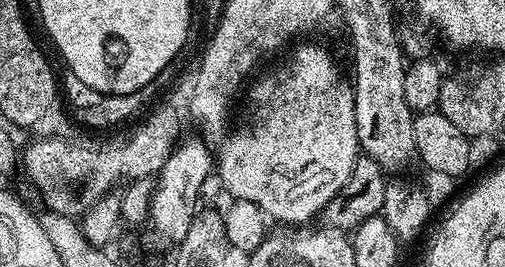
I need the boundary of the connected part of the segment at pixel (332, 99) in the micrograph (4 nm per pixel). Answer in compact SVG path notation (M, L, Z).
M299 45L277 69L251 82L252 90L250 85L247 93L252 104L252 118L236 130L233 128L223 138L220 153L218 149L218 177L220 173L220 181L233 193L231 196L235 200L250 200L264 215L280 221L276 223L292 225L309 222L306 220L315 213L317 216L323 212L344 190L356 158L362 153L354 115L353 82L340 74L335 59L322 46Z

